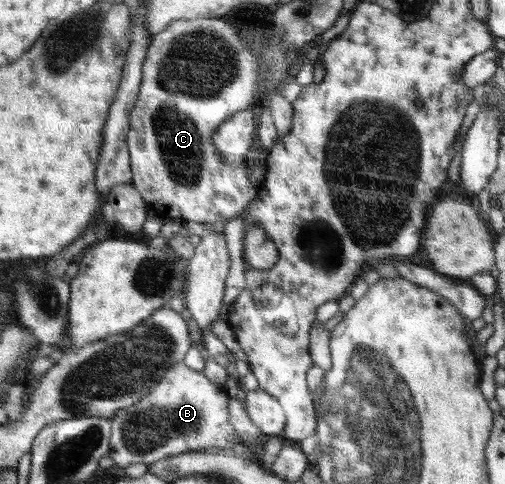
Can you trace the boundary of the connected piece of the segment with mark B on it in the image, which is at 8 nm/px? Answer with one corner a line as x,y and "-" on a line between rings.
183,360
171,365
157,384
132,407
122,409
113,415
111,421
111,434
109,453
114,464
119,468
127,468
131,464
143,462
154,463
169,455
177,455
190,451
223,451
229,450
233,445
237,447
243,442
230,423
228,411
229,396
222,385
211,382
201,371
193,370

